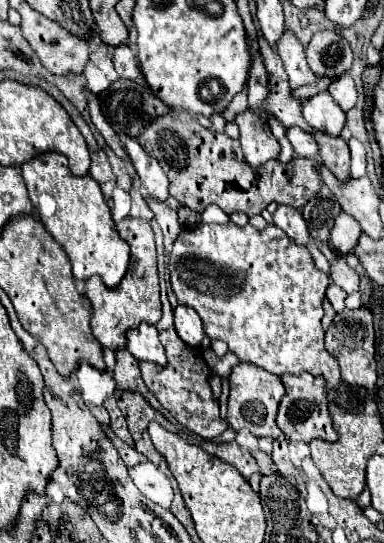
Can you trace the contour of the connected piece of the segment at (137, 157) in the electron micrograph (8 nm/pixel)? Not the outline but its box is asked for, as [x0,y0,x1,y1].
[126,138,168,202]

